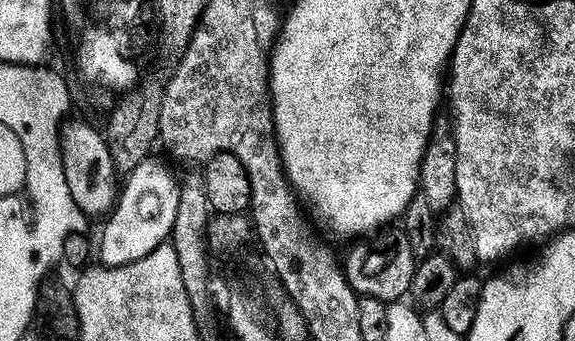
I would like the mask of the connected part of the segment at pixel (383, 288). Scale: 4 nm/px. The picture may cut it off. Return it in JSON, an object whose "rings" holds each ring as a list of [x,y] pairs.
{"rings":[[[383,228],[366,240],[359,240],[344,258],[341,258],[343,275],[360,298],[372,298],[385,303],[406,299],[410,292],[417,259],[402,228]]]}

